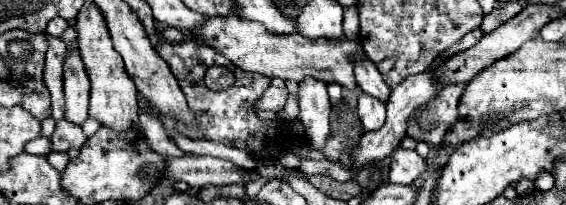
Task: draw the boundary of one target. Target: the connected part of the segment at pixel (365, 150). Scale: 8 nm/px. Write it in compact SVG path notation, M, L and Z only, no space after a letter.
M428 69L420 75L410 75L408 79L404 79L404 83L394 87L392 95L386 103L388 105L386 123L378 131L366 131L364 133L364 137L360 139L358 151L354 151L352 163L356 163L356 165L378 165L382 159L392 155L394 149L400 145L400 141L406 137L408 119L410 119L412 111L416 111L416 107L420 107L424 103L430 103L438 95L438 91L440 91L440 81L436 79L436 71L432 71L432 69Z

